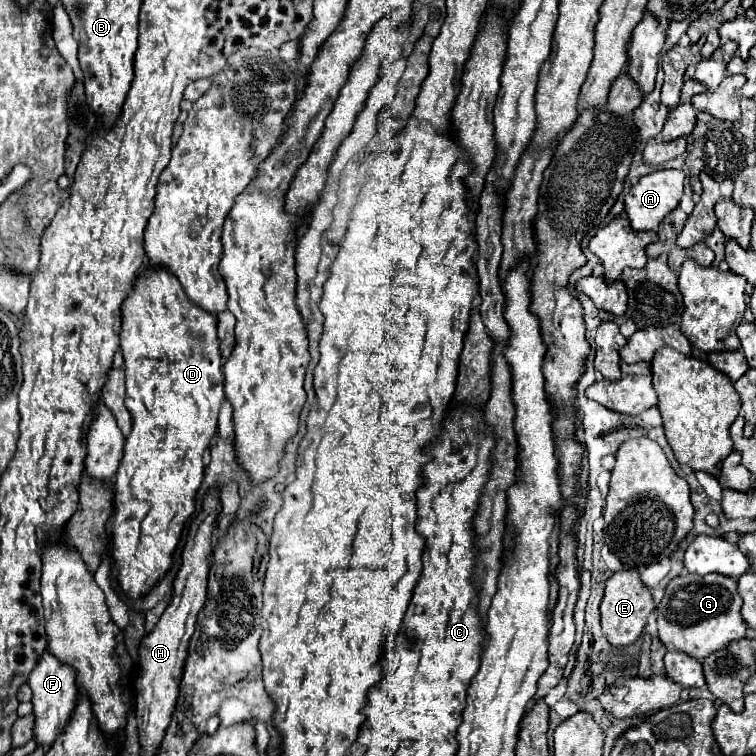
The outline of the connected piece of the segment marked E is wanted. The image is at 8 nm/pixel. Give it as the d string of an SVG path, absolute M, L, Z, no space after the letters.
M620 570L614 572L608 582L606 582L606 592L604 592L604 600L600 604L600 614L602 614L602 632L608 638L608 642L612 646L628 646L634 644L644 626L648 616L654 610L654 600L648 592L648 588L640 582L640 576L636 570Z

